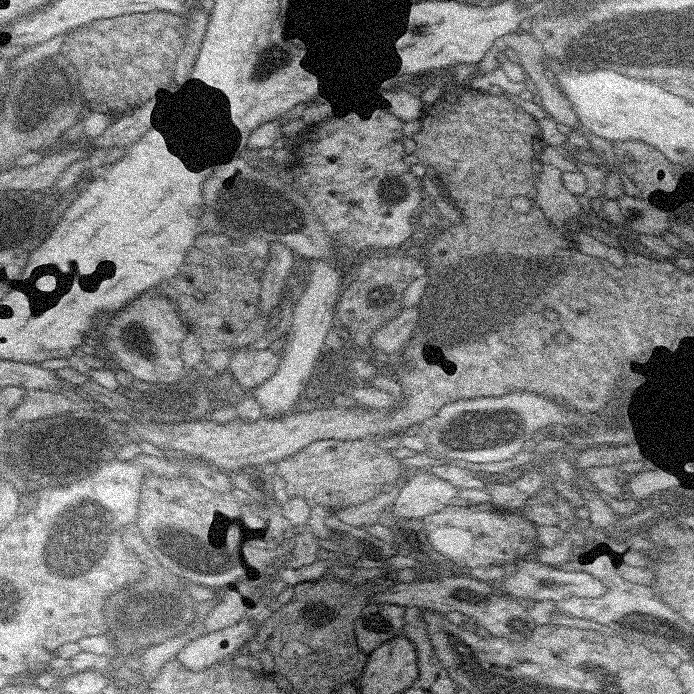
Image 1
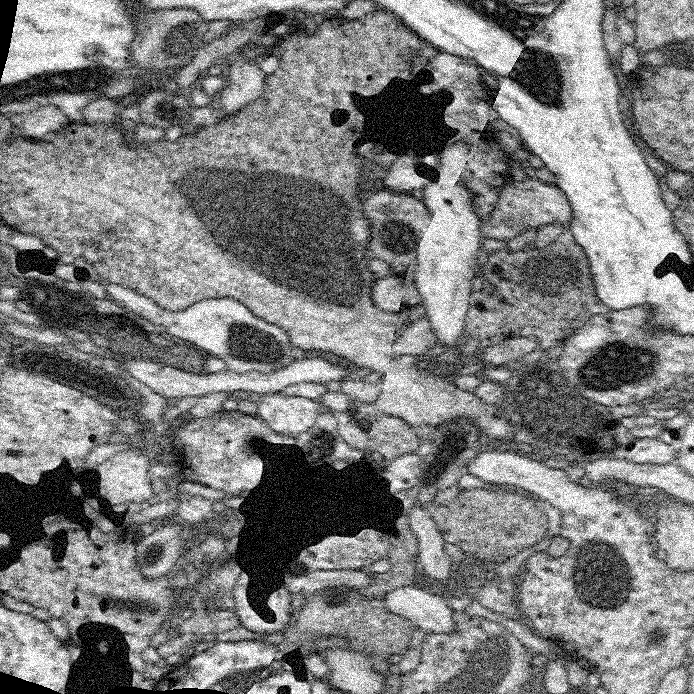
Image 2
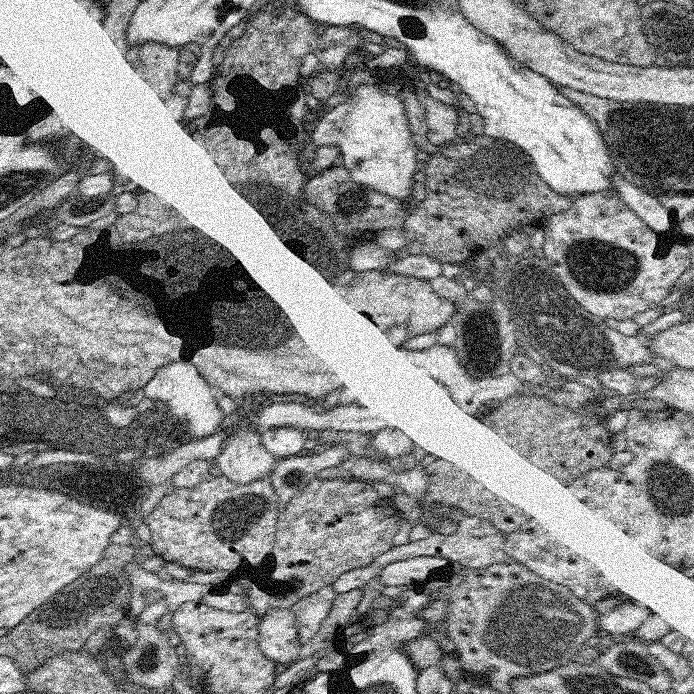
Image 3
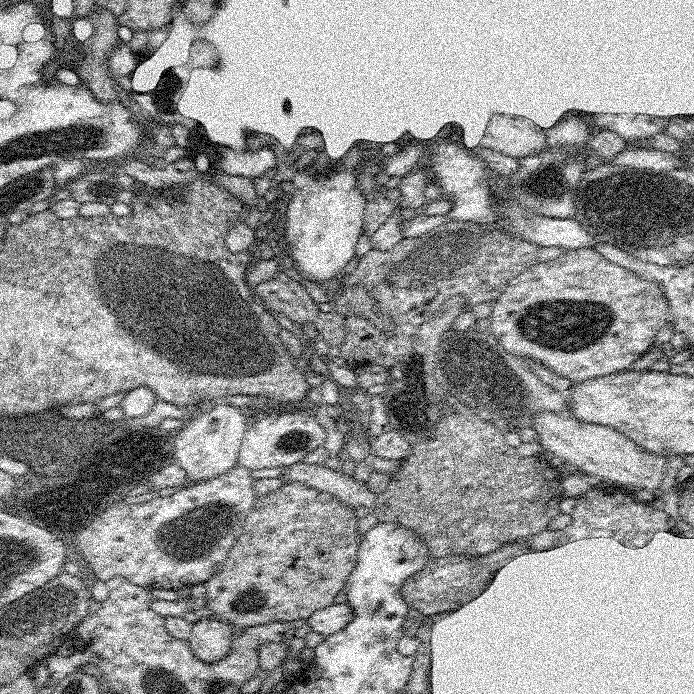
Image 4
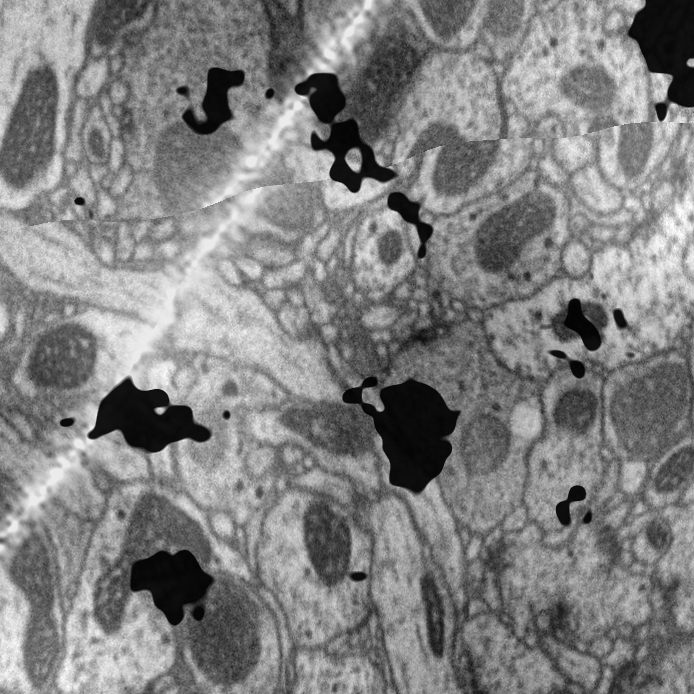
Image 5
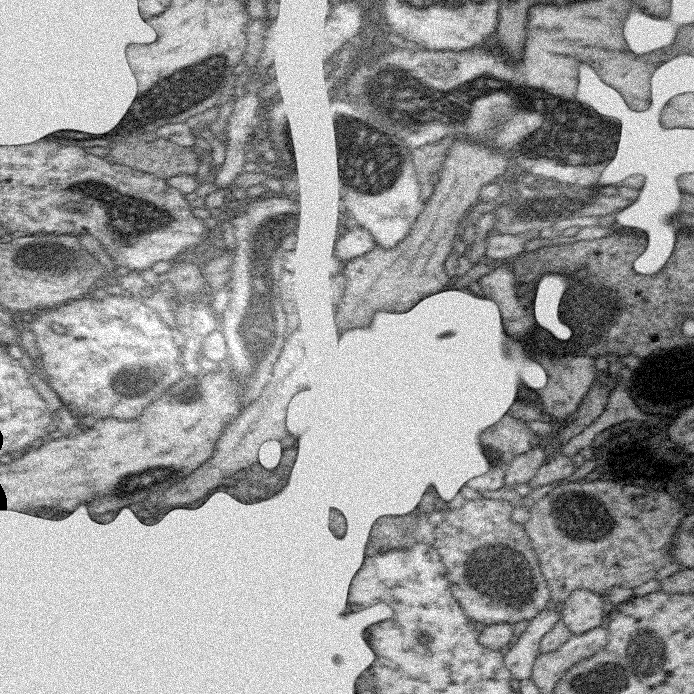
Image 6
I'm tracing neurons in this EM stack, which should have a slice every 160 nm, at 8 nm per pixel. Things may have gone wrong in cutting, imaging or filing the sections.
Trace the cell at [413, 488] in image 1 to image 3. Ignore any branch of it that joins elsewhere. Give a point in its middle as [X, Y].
[242, 457]

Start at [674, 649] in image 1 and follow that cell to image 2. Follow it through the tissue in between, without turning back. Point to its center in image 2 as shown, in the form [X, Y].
[122, 478]

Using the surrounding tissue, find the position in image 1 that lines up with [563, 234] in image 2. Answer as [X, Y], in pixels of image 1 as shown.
[232, 214]

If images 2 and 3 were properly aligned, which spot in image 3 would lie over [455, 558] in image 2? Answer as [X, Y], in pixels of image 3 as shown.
[480, 521]

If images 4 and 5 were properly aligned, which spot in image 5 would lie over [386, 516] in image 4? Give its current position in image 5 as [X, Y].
[484, 338]

